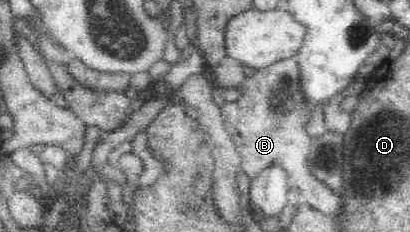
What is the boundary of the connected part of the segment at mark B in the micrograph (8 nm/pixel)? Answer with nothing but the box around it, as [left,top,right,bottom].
[220,55,340,216]

